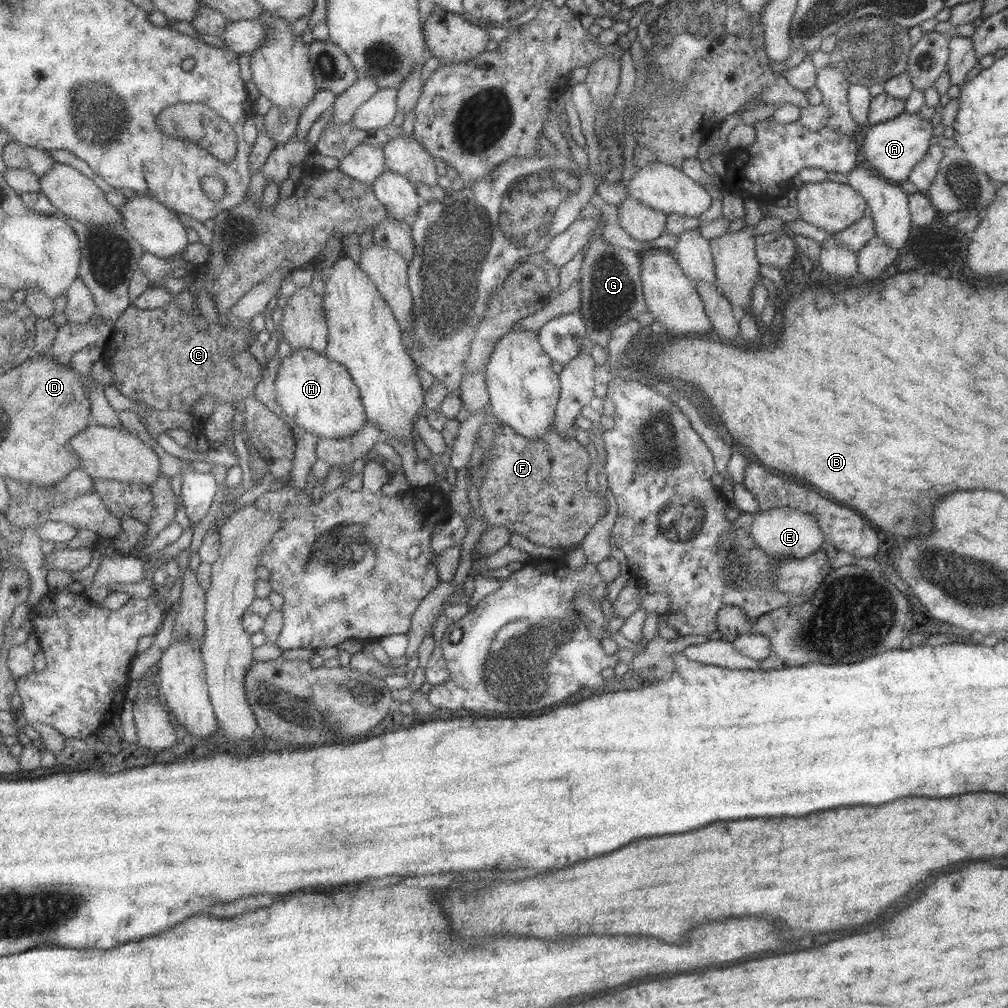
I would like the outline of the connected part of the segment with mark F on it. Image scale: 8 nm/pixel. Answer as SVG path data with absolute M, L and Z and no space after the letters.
M501 423L500 428L495 431L493 445L484 465L486 470L478 489L483 517L491 526L507 525L512 528L513 533L520 534L535 544L560 550L580 544L588 535L589 529L606 514L603 504L609 504L608 495L587 490L586 472L590 466L590 457L585 447L581 446L571 433L559 438L553 424L550 424L539 441L533 441Z

